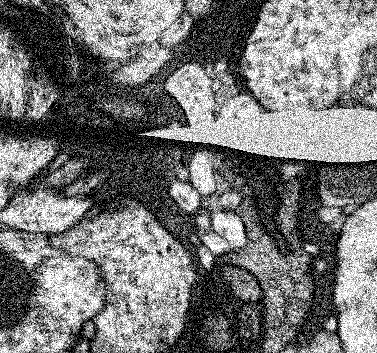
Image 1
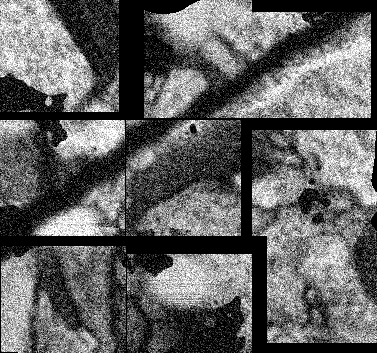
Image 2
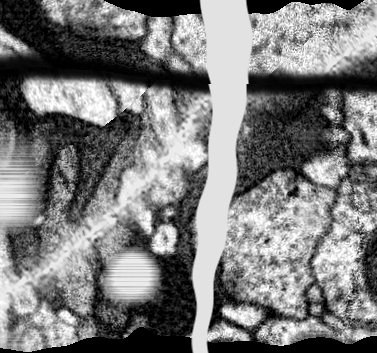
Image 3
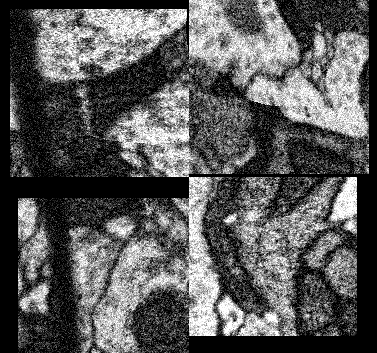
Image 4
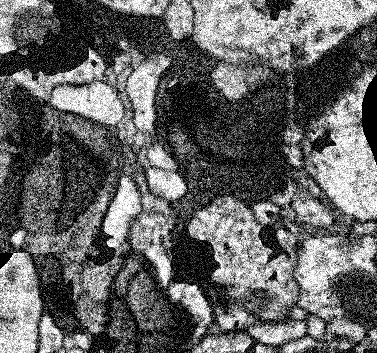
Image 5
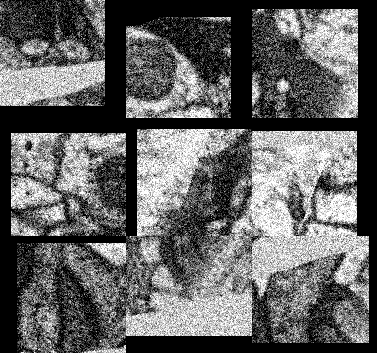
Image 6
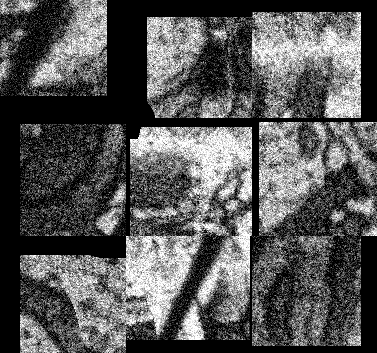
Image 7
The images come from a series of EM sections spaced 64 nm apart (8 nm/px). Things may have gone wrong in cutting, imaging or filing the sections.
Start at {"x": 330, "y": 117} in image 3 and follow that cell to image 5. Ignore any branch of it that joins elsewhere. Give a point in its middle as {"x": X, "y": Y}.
{"x": 294, "y": 154}

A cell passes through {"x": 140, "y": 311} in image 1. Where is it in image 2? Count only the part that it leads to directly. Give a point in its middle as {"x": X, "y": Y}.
{"x": 239, "y": 267}

